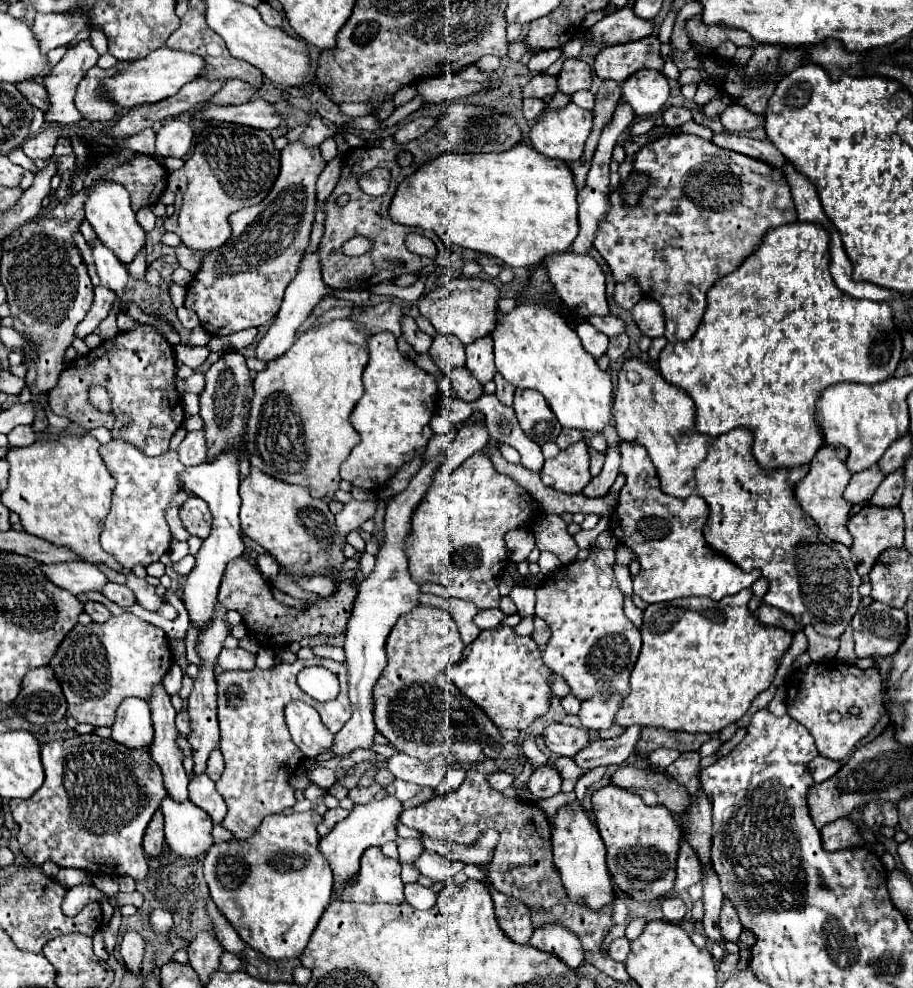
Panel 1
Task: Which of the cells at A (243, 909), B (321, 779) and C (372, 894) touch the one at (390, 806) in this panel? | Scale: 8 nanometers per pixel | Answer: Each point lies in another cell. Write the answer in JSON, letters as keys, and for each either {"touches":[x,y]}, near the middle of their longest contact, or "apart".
{"A":{"touches":[328,863]},"B":"apart","C":{"touches":[358,867]}}

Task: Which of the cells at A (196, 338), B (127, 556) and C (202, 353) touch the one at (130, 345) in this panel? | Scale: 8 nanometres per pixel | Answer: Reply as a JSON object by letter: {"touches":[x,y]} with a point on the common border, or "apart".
{"A":"apart","B":{"touches":[138,447]},"C":{"touches":[174,353]}}

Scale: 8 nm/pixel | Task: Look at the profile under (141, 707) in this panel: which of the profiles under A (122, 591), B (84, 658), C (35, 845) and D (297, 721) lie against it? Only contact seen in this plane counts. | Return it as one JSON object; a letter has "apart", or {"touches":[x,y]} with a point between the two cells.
{"A":"apart","B":{"touches":[123,700]},"C":{"touches":[127,747]},"D":"apart"}

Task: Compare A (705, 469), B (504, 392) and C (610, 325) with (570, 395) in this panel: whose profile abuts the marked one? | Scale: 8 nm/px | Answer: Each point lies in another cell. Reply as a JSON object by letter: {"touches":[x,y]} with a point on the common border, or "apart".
{"A":{"touches":[613,399]},"B":{"touches":[506,379]},"C":"apart"}

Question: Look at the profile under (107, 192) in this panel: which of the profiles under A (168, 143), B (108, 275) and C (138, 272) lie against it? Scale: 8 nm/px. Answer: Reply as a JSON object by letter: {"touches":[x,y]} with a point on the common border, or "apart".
{"A":"apart","B":{"touches":[111,250]},"C":{"touches":[135,256]}}

